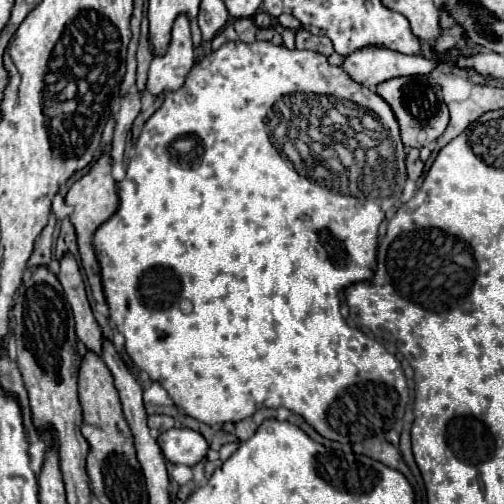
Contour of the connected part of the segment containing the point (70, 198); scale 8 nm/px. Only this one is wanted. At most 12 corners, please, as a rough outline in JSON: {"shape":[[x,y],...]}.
{"shape":[[107,120],[101,158],[69,188],[71,222],[95,302],[103,304],[93,232],[117,210],[111,176],[115,122]]}

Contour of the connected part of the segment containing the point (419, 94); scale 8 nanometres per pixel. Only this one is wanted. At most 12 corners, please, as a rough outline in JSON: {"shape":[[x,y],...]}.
{"shape":[[427,76],[381,82],[405,148],[437,140],[449,110]]}

